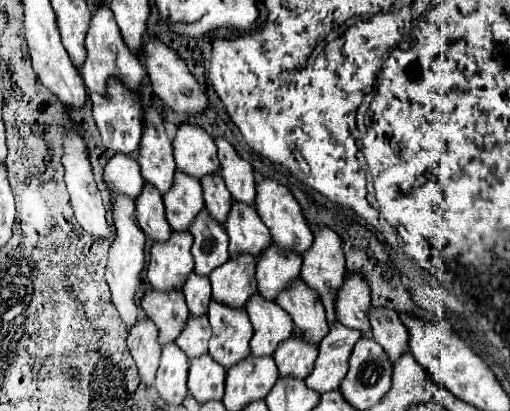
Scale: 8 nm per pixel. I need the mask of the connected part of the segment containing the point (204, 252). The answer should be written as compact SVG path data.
M203 209L197 219L191 225L193 235L193 247L191 253L195 257L195 273L197 275L209 275L215 267L221 267L229 261L229 239L223 229L223 225L215 223L215 219L209 217L207 209Z

